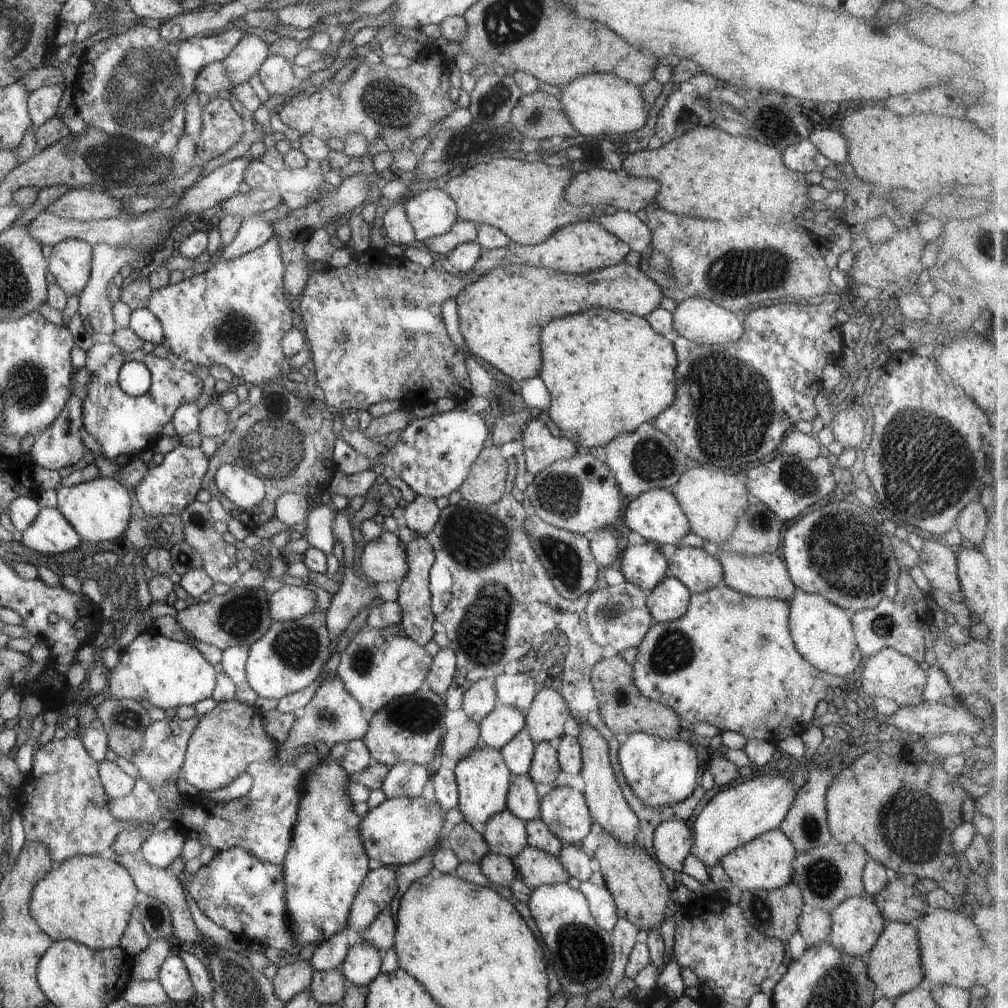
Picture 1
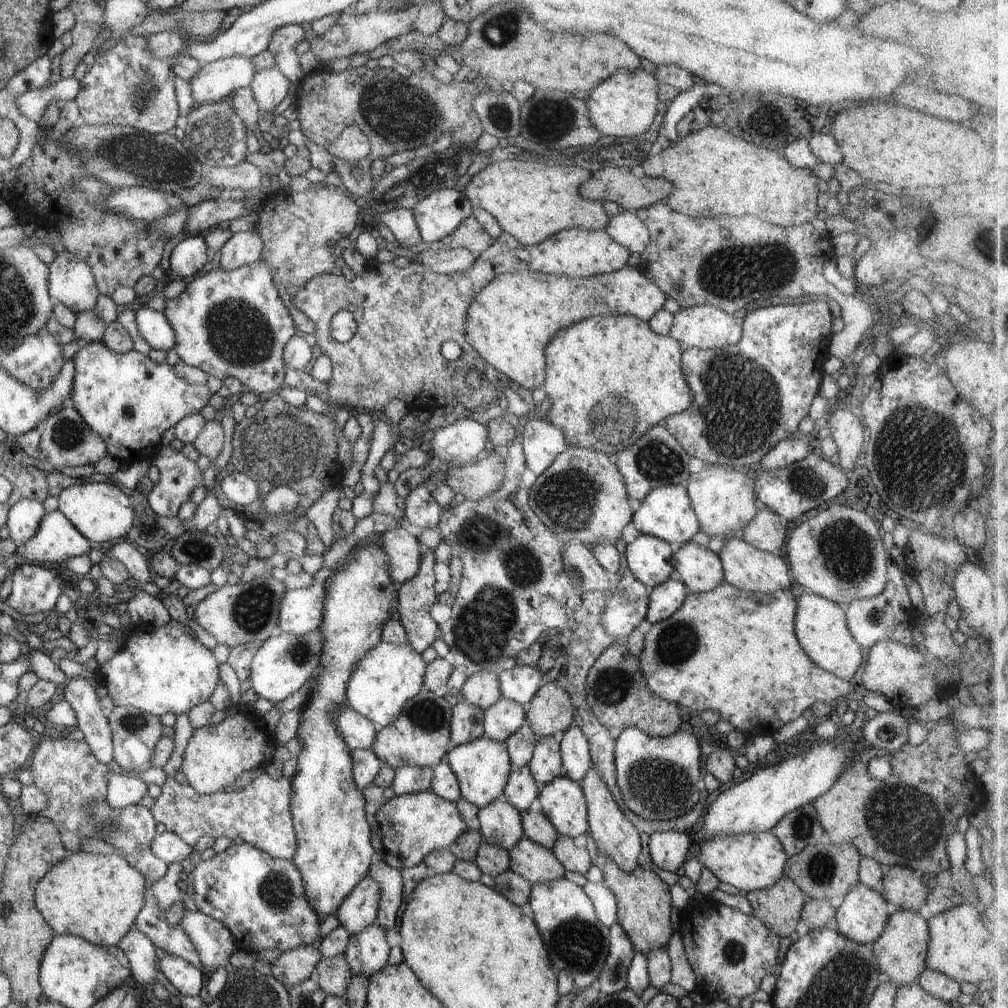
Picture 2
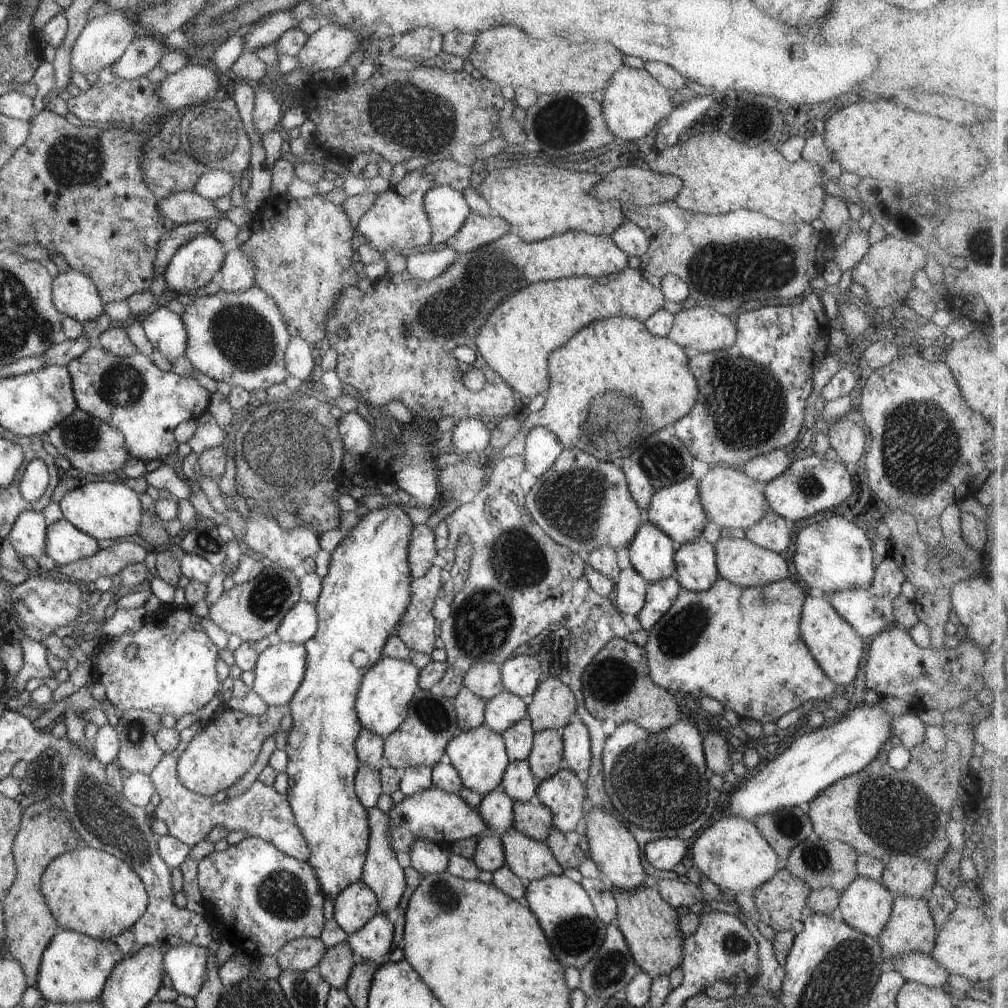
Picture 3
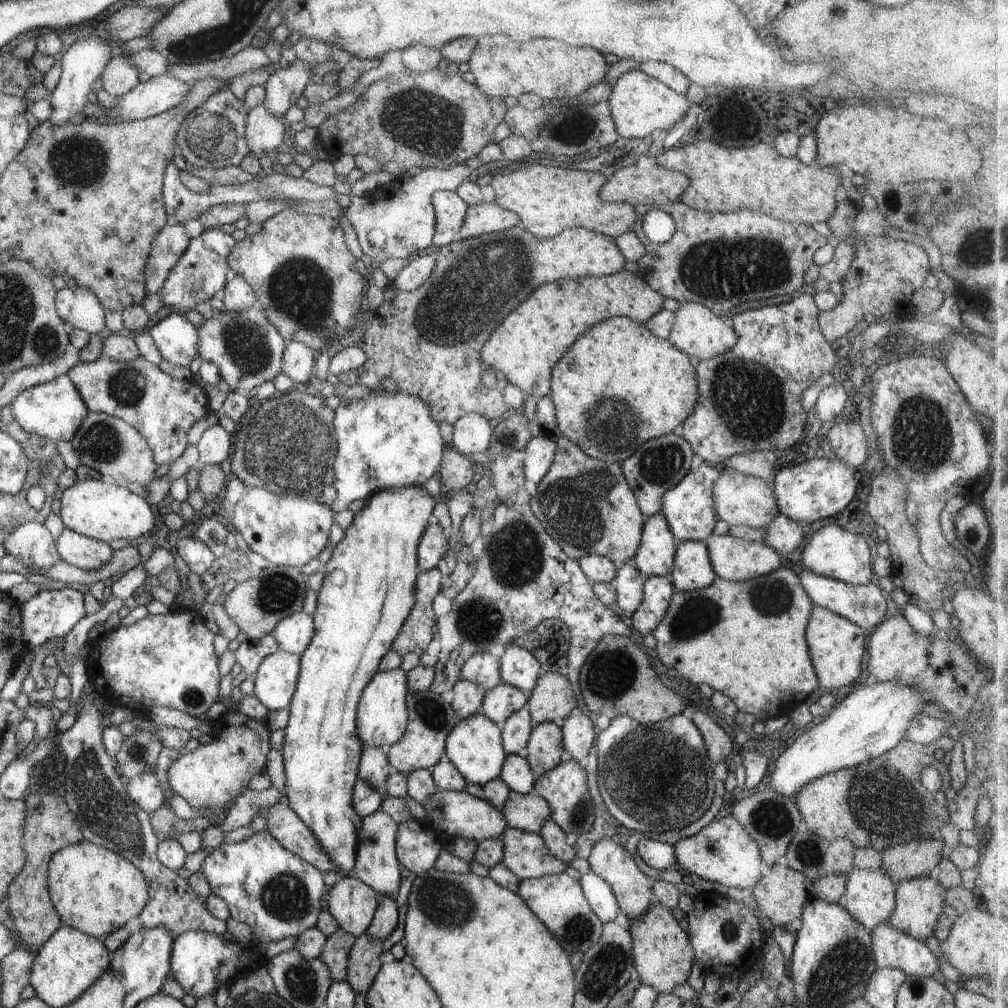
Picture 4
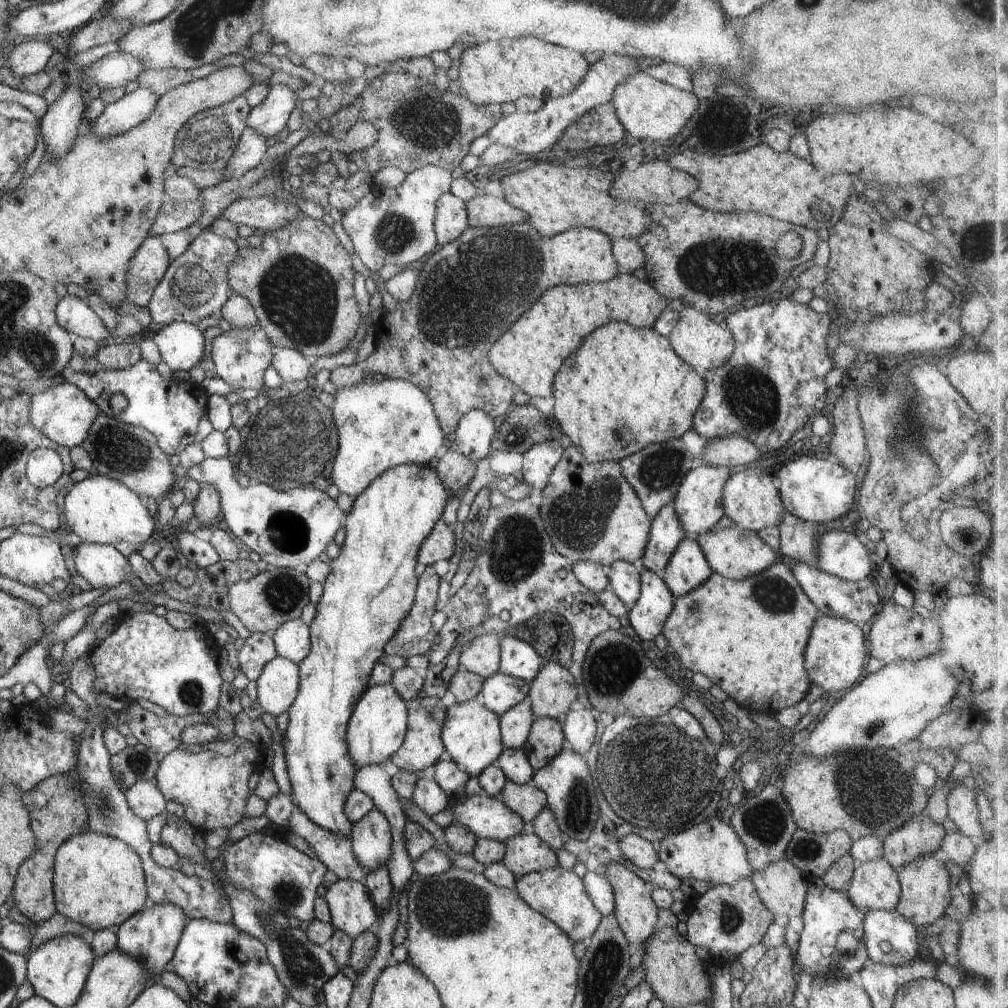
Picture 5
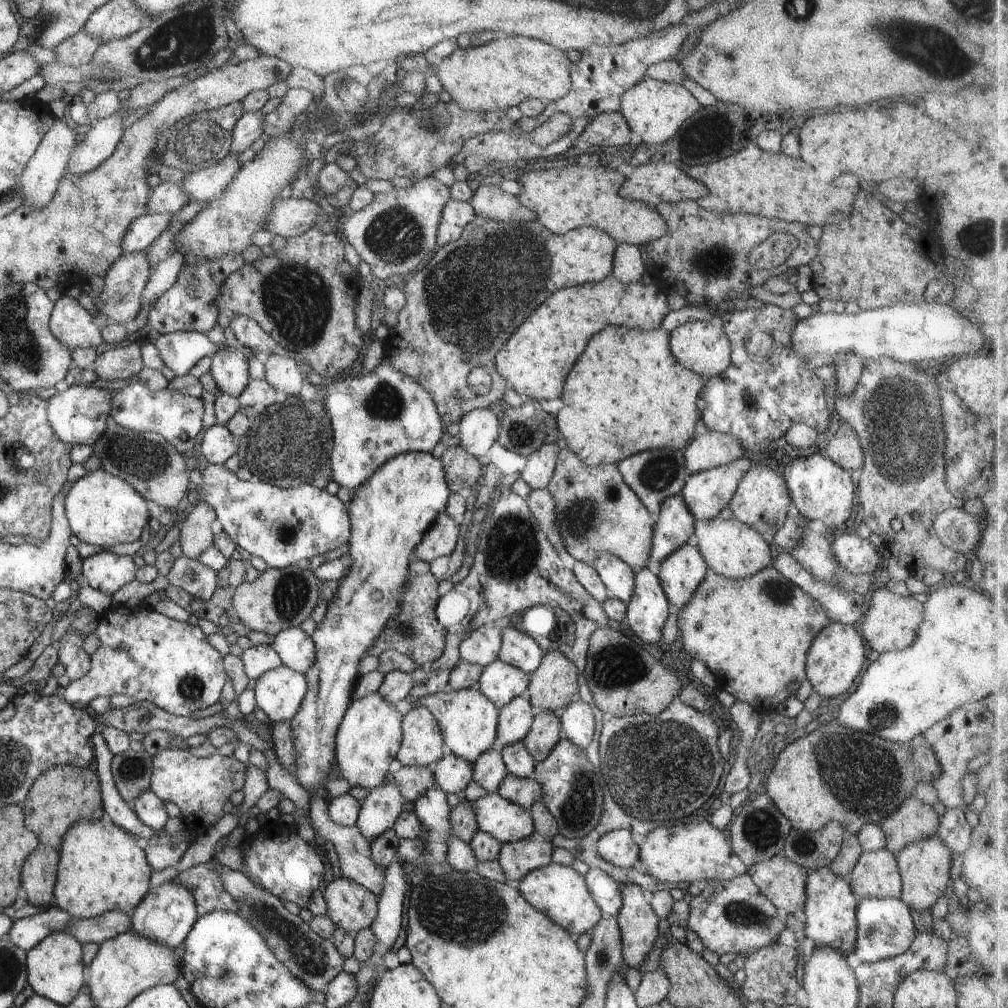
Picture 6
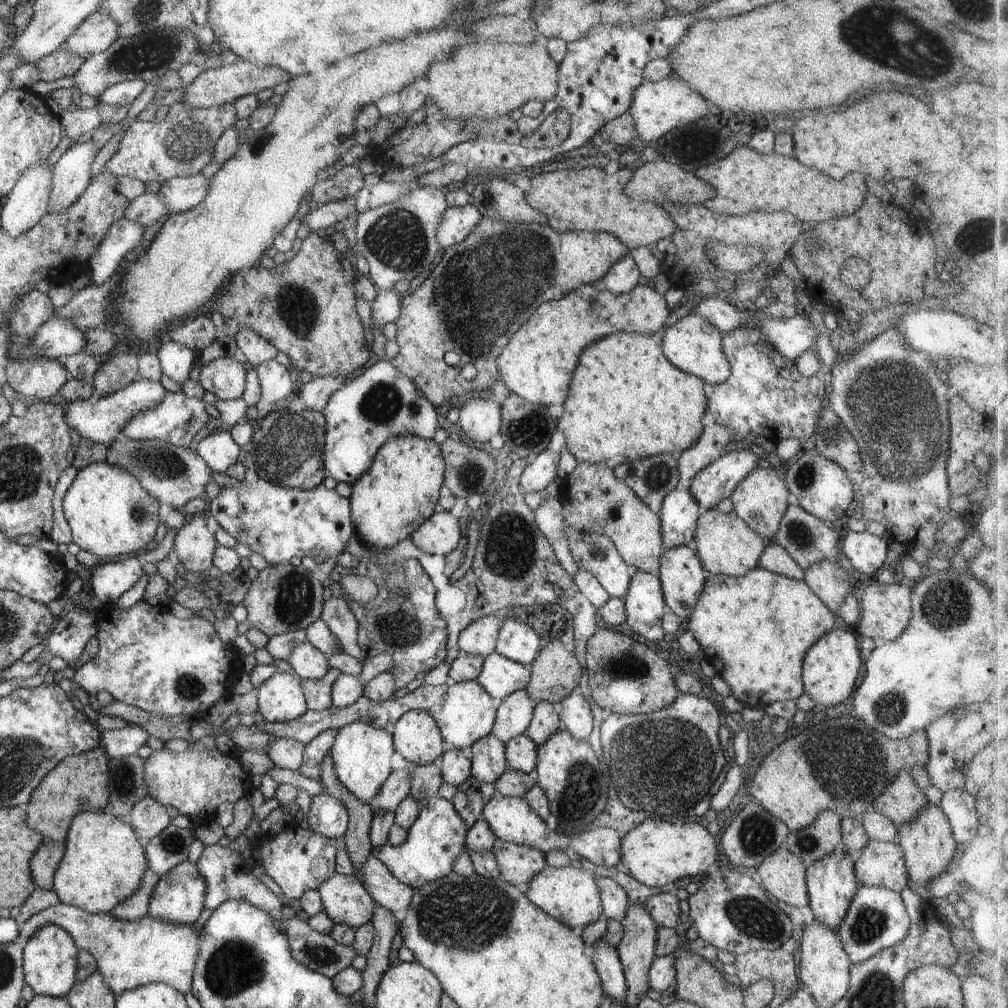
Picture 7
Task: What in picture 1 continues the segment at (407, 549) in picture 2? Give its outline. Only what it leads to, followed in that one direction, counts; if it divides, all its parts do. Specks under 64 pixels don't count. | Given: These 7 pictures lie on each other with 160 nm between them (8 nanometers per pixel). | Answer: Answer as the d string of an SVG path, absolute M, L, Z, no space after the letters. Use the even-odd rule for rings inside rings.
M383 529L382 535L366 542L358 563L368 581L399 583L408 572L405 546L400 538Z

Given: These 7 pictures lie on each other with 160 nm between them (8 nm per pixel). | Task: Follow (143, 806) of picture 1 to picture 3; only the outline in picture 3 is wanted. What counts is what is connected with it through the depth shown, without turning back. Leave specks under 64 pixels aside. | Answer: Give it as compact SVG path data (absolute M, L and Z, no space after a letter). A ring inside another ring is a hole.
M180 744L176 750L164 754L161 763L154 768L149 775L155 790L160 795L160 804L152 815L152 819L164 821L171 836L178 838L187 846L194 847L216 826L226 826L228 832L232 830L244 830L248 837L256 837L270 842L274 848L278 848L282 854L296 858L300 862L307 862L310 856L308 844L296 825L294 814L288 803L287 794L280 794L272 786L266 786L260 781L254 782L241 795L233 798L226 798L222 802L216 802L213 797L201 796L192 793L180 783L177 774L177 761L184 751L184 746Z

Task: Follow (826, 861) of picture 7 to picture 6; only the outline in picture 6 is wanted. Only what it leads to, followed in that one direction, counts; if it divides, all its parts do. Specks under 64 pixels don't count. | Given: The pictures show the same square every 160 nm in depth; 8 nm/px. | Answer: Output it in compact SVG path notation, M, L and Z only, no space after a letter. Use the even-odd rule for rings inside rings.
M830 867L810 870L806 879L806 896L806 936L815 941L816 947L832 947L847 952L851 959L857 936L855 910L858 908L859 898L848 879L835 873Z

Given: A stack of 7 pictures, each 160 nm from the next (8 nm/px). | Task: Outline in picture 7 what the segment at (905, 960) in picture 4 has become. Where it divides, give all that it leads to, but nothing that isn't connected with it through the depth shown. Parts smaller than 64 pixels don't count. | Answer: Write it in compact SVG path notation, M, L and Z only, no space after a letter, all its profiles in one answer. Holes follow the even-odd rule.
M862 885L849 904L846 916L837 928L840 940L850 940L850 962L861 963L882 949L894 946L909 933L909 919L904 901L898 891L878 885Z

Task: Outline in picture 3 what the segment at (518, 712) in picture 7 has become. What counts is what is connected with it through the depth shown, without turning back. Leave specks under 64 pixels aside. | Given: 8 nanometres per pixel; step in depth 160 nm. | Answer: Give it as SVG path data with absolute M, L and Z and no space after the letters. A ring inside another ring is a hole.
M527 717L518 724L510 726L501 736L505 743L506 753L511 762L522 762L528 759L533 748L535 731Z

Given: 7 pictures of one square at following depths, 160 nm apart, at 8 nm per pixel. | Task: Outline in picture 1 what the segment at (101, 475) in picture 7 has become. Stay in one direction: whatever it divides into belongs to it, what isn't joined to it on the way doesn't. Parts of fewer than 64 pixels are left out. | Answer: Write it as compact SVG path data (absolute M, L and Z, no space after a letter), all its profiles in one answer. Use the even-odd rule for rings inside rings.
M100 475L94 480L81 482L70 488L61 487L57 490L57 494L57 509L61 510L66 520L81 534L82 540L94 542L94 544L114 540L129 528L132 498L126 492L126 488L118 484L115 478L104 478Z

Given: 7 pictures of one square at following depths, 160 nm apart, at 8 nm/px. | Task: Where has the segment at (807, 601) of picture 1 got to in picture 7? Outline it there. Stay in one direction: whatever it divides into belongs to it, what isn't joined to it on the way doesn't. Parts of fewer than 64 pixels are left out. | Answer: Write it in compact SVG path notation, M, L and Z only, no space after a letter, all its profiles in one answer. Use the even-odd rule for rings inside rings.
M840 628L827 632L821 639L818 639L803 658L802 682L804 690L816 705L837 706L844 702L856 686L856 678L860 674L862 652L859 646L859 637L852 630Z

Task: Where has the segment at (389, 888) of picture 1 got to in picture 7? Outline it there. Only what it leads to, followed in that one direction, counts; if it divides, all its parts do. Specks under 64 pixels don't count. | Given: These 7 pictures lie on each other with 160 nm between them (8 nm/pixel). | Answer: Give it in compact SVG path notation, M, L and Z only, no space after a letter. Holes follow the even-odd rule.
M336 873L317 888L323 911L335 925L345 924L357 929L371 920L374 899L360 879Z

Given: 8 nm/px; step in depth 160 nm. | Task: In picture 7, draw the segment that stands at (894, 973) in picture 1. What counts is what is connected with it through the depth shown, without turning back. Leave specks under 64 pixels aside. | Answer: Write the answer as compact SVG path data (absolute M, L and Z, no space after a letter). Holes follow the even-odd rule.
M930 802L926 803L914 820L906 821L897 827L896 841L902 847L909 878L922 886L926 886L928 881L938 878L946 870L958 848L948 817L940 805Z

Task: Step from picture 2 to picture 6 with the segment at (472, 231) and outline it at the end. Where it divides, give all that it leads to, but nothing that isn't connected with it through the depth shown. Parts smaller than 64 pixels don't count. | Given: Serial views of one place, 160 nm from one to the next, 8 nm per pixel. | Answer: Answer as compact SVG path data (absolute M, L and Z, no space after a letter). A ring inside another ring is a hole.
M481 185L474 191L469 202L477 216L483 219L507 223L530 222L537 219L536 213L520 204L516 195L500 189L498 185Z

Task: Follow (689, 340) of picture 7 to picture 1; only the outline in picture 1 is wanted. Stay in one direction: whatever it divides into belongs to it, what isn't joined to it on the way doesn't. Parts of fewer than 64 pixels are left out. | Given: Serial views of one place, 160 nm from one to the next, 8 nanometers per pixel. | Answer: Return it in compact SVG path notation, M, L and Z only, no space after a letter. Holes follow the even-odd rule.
M689 297L678 303L672 316L673 330L695 344L729 344L744 333L743 324L734 312L704 298Z

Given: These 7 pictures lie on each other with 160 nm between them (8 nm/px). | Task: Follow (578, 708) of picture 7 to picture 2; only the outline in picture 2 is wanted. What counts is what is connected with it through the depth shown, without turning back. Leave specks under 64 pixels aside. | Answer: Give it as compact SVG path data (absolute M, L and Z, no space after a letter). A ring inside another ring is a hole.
M573 724L564 732L559 743L564 776L582 781L592 769L589 741L578 725Z

